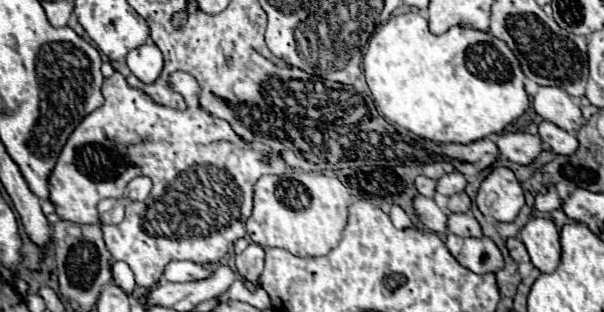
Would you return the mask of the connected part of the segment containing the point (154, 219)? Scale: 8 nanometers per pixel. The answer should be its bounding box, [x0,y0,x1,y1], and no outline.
[50,71,286,289]

